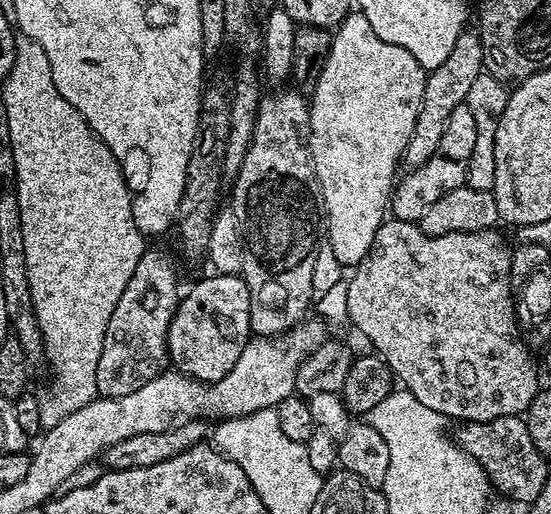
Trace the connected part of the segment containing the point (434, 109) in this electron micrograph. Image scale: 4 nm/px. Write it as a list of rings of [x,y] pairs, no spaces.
[[[464,30],[457,42],[453,45],[453,50],[449,53],[449,58],[441,62],[441,66],[430,69],[427,72],[425,82],[425,94],[421,98],[421,110],[417,114],[417,122],[413,126],[413,134],[403,151],[402,163],[408,169],[419,168],[441,146],[441,138],[445,134],[445,126],[457,110],[457,106],[467,103],[467,95],[478,76],[484,75],[483,47],[479,41],[479,33],[475,30]]]

